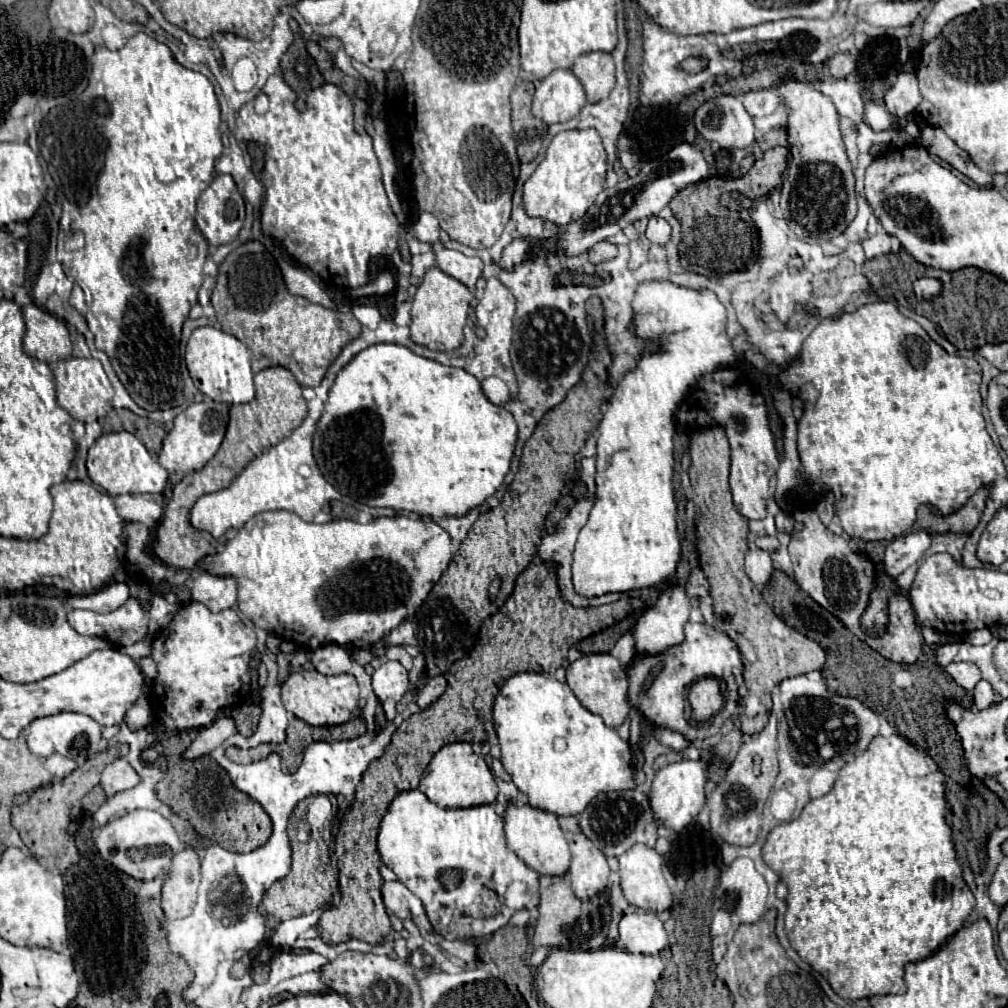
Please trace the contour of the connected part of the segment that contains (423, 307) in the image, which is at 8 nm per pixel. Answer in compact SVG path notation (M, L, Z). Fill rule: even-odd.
M431 267L425 273L425 279L413 297L411 339L433 351L457 349L463 341L463 327L467 323L467 311L469 311L471 299L473 299L473 293L461 281L443 273L439 267Z

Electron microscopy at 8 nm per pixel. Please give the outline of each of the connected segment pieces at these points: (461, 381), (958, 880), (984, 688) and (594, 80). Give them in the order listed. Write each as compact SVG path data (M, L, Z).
M377 343L377 345L363 349L337 373L337 379L333 387L329 389L329 397L325 401L325 415L321 415L317 423L317 431L313 439L313 455L315 455L315 461L323 477L343 495L349 495L349 489L351 489L353 501L365 503L369 507L391 507L395 511L411 511L411 513L437 519L443 515L465 515L469 509L485 503L485 499L491 497L501 487L509 471L511 457L515 451L515 441L517 441L517 425L515 425L513 415L507 409L489 403L481 391L481 383L471 373L467 373L465 369L447 367L437 361L419 357L403 345Z
M899 735L891 737L875 737L867 751L863 751L859 757L855 757L853 763L845 765L839 771L839 777L833 785L833 789L819 797L811 799L803 813L787 823L777 825L765 845L763 845L763 859L765 863L779 873L783 883L789 889L787 895L787 913L785 913L785 933L791 941L791 947L799 953L799 957L809 963L817 973L821 973L831 989L843 997L843 999L863 999L871 995L889 995L889 993L905 993L905 981L903 981L903 967L907 963L921 961L935 953L953 933L957 933L969 913L975 909L975 897L969 891L967 883L963 881L961 867L955 857L955 847L951 841L951 827L947 825L947 801L945 801L945 775L937 767L937 763L927 755L921 753L917 747L913 747L909 741L905 741Z
M979 681L975 687L975 707L979 711L983 711L993 703L993 699L995 699L995 693L993 693L991 685L987 681Z
M591 51L579 55L573 65L573 73L583 83L589 103L605 99L611 87L615 87L615 65L611 53Z

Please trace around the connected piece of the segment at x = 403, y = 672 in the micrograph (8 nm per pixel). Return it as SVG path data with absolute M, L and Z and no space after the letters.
M387 661L373 673L373 691L379 697L386 718L397 715L397 701L405 695L409 687L407 669L399 661Z

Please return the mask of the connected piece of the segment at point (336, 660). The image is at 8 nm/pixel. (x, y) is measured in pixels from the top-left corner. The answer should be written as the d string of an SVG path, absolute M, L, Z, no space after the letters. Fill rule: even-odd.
M335 643L319 647L311 657L313 667L323 675L341 675L351 671L351 657L347 651Z

